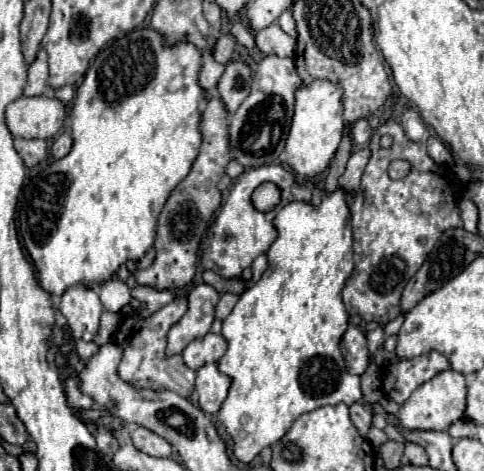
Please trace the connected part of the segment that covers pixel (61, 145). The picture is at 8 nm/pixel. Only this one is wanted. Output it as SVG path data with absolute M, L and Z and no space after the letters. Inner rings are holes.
M61 133L61 135L53 141L51 153L53 153L55 159L61 159L61 157L65 157L65 155L71 151L71 147L73 147L73 139L71 139L71 135L69 135L69 133Z

